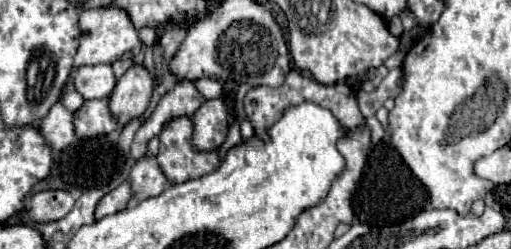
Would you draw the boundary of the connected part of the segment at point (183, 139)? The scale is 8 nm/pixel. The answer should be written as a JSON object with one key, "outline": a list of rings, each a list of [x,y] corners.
{"outline":[[[177,116],[171,118],[165,128],[159,134],[159,154],[157,154],[157,164],[163,170],[163,174],[167,176],[169,182],[177,184],[177,182],[185,182],[191,178],[199,178],[203,174],[213,172],[215,168],[219,168],[219,154],[217,150],[209,150],[209,152],[201,152],[191,144],[193,138],[193,120],[191,116]]]}

